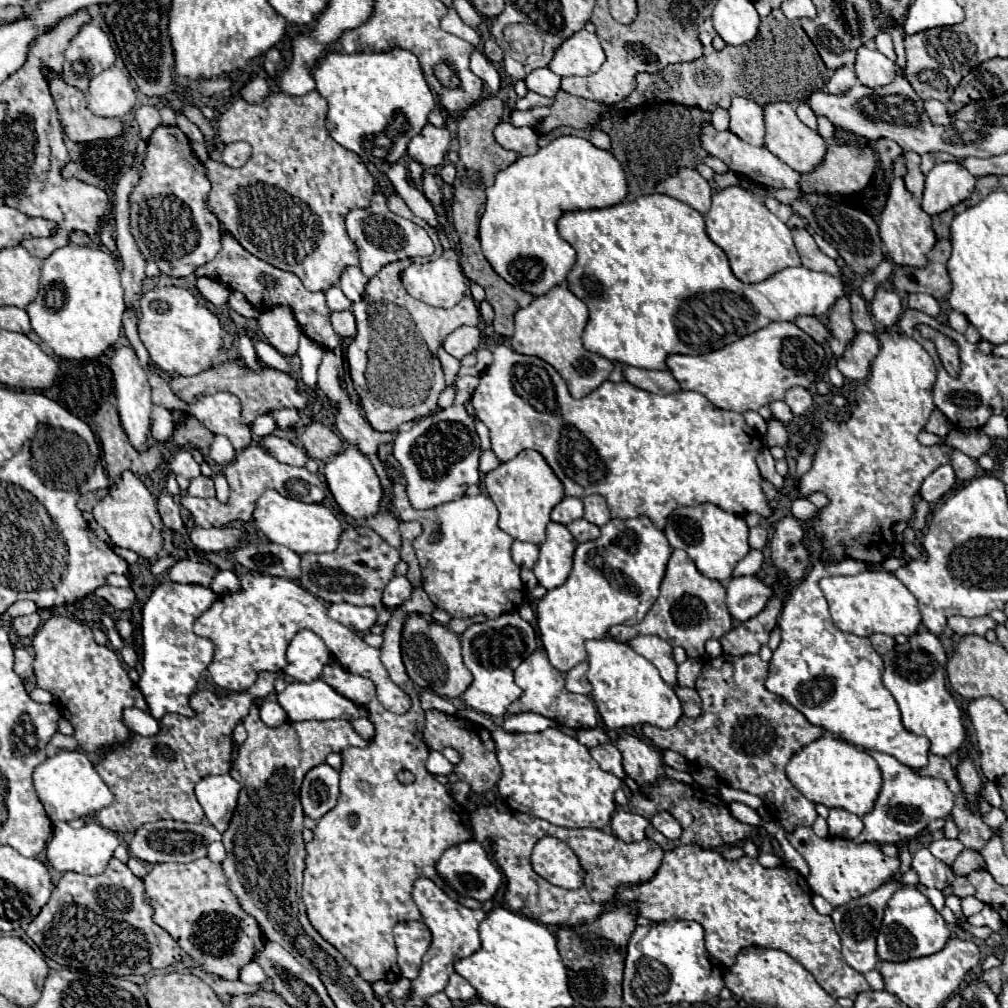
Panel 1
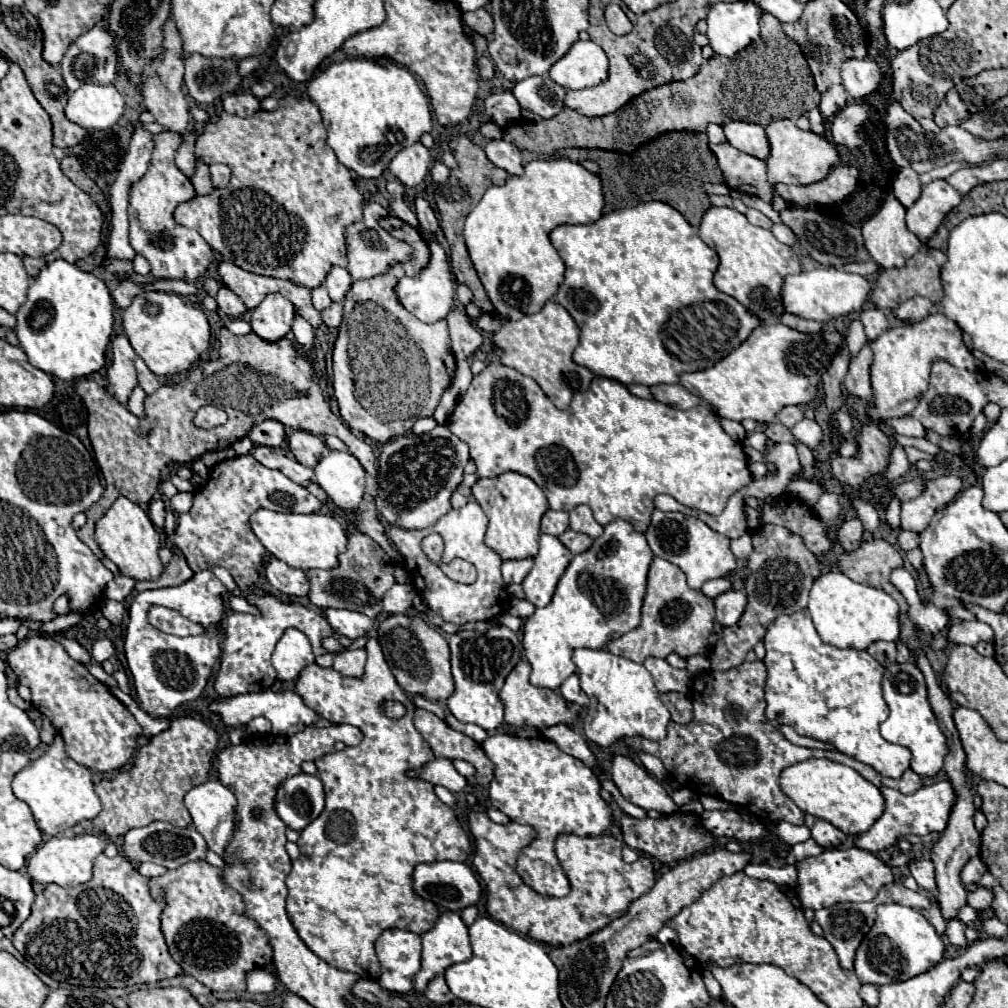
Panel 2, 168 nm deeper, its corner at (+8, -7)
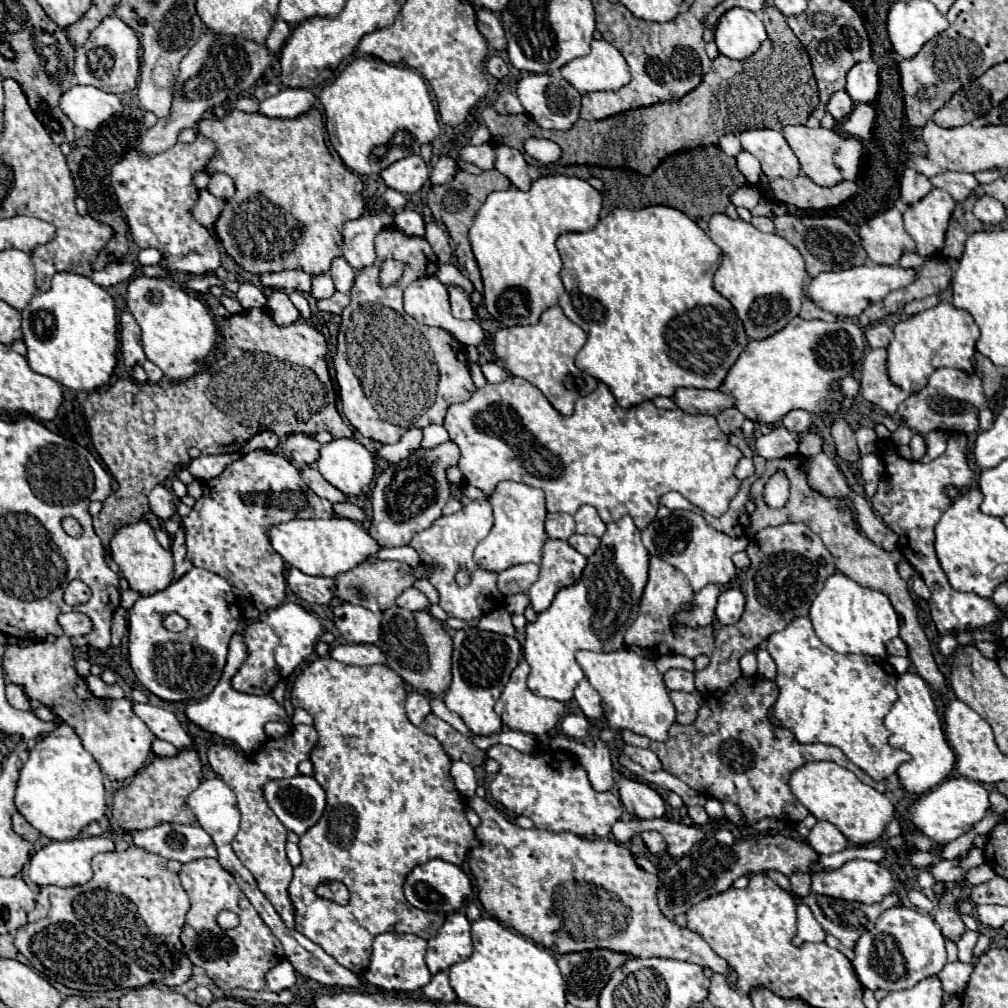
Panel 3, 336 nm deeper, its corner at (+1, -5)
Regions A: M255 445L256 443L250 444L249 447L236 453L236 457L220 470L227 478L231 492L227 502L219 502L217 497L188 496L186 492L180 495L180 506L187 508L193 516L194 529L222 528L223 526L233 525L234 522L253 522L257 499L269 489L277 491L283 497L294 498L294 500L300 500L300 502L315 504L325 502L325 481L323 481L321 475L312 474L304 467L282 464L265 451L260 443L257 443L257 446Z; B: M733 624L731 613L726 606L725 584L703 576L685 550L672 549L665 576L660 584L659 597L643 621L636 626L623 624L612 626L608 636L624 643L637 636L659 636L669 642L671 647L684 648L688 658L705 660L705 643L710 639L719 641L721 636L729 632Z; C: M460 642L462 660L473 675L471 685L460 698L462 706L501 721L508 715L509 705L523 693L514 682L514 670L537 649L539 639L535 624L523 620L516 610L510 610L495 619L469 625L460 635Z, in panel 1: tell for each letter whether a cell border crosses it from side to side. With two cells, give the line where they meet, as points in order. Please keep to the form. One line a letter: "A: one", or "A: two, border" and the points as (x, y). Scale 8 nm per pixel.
A: one
B: one
C: one

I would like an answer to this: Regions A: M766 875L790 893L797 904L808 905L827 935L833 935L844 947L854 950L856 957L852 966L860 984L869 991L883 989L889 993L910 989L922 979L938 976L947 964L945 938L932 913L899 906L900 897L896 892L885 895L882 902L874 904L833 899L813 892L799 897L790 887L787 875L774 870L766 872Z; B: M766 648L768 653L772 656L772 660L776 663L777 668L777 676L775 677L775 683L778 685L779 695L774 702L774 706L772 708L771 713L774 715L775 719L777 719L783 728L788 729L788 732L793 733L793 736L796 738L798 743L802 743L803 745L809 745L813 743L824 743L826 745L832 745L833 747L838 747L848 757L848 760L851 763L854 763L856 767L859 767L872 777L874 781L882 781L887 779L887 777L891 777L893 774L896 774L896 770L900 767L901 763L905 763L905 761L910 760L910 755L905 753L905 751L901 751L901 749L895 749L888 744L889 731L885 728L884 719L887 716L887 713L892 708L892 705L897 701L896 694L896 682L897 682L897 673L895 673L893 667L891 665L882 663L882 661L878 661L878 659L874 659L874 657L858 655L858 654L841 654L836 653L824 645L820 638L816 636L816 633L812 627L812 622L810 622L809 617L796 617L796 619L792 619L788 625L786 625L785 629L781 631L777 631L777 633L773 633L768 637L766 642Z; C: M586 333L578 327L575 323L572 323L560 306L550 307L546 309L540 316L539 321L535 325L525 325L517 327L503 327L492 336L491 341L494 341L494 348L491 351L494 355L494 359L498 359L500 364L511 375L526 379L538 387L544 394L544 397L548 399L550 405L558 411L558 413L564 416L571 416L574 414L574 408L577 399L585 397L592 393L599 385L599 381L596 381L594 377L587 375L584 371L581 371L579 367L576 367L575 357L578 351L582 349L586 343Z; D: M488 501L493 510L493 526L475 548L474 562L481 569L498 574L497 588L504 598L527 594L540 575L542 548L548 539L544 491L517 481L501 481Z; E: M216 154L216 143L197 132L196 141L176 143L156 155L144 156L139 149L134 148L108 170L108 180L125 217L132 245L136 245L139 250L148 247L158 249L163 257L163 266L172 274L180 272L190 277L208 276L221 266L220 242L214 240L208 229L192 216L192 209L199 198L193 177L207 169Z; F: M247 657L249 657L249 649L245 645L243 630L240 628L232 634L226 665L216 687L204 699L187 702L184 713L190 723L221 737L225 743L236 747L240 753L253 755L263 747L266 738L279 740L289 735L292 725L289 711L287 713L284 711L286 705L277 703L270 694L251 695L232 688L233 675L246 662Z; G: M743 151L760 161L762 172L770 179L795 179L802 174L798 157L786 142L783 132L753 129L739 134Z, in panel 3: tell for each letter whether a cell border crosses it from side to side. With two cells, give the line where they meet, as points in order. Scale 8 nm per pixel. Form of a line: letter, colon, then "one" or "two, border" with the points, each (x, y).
A: two, border (898, 904), (890, 906), (875, 921), (873, 927), (857, 939), (853, 947), (854, 949)
B: one
C: one
D: two, border (538, 564), (535, 562), (523, 562), (514, 564), (497, 573)
E: one
F: two, border (290, 724), (284, 720), (269, 721), (263, 727), (266, 737)
G: one

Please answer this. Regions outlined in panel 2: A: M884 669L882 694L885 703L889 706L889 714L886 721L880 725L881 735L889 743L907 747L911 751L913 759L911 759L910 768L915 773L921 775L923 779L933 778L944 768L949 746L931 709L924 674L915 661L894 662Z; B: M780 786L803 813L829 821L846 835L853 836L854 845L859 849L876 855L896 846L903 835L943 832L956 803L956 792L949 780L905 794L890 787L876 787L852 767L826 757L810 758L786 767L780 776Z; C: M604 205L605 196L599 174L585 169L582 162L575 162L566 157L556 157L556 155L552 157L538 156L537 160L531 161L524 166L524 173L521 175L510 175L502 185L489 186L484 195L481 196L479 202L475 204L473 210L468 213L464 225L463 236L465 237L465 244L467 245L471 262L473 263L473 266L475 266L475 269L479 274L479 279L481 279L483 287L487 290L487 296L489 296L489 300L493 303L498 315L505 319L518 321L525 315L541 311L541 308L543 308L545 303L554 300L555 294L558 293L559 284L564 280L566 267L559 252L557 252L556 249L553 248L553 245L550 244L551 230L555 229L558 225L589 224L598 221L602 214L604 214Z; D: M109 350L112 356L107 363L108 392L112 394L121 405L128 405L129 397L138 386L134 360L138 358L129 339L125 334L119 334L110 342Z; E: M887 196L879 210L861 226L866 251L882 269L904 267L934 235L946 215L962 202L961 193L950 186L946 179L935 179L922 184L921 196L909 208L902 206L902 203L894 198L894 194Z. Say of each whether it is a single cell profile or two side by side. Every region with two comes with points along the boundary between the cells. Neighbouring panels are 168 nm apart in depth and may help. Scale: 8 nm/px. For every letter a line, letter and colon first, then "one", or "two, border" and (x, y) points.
A: one
B: two, border (880, 788), (880, 794), (884, 800), (881, 814), (867, 830), (853, 836)
C: one
D: one
E: two, border (906, 208), (905, 224), (923, 244)

